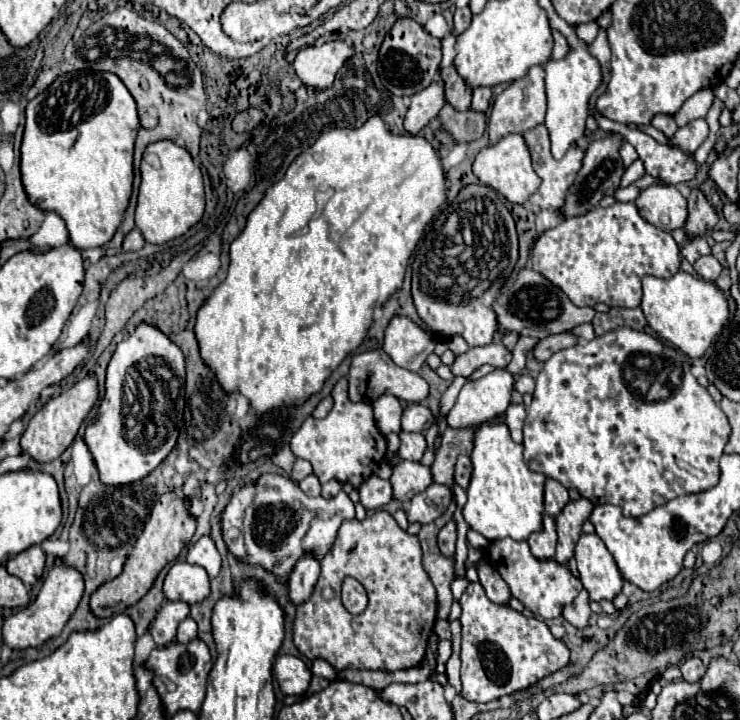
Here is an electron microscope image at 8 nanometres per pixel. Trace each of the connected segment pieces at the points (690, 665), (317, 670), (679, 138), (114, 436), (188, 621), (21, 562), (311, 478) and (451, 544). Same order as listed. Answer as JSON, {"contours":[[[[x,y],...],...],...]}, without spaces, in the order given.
{"contours":[[[[690,657],[690,659],[686,659],[686,661],[680,665],[680,671],[682,671],[684,681],[696,683],[696,681],[700,681],[700,679],[706,675],[706,665],[704,665],[698,657]]],[[[314,659],[312,661],[312,673],[318,675],[318,677],[326,677],[330,681],[336,679],[336,669],[328,661],[324,661],[324,659]]],[[[698,119],[698,121],[692,121],[692,123],[688,123],[688,125],[684,125],[684,127],[680,127],[668,141],[668,145],[670,147],[676,147],[676,149],[680,149],[680,151],[684,151],[684,153],[694,153],[704,141],[706,141],[706,137],[708,137],[708,125],[706,125],[706,121],[704,119]]],[[[140,323],[132,335],[118,343],[106,371],[104,399],[84,433],[102,483],[138,481],[170,453],[178,439],[178,421],[184,409],[184,381],[184,355],[158,327]]],[[[186,617],[186,619],[180,623],[180,627],[178,627],[176,641],[182,641],[182,643],[186,643],[186,641],[192,641],[196,635],[198,635],[196,621],[194,621],[192,617]]],[[[34,545],[12,557],[6,563],[6,569],[10,575],[16,575],[24,585],[34,585],[44,573],[44,561],[46,561],[44,551],[38,545]]],[[[308,475],[306,479],[302,479],[302,481],[298,483],[298,487],[300,487],[306,495],[310,495],[310,497],[318,497],[318,495],[320,495],[320,481],[318,481],[316,475]]],[[[448,521],[438,533],[438,547],[444,557],[452,557],[456,549],[456,523]]]]}

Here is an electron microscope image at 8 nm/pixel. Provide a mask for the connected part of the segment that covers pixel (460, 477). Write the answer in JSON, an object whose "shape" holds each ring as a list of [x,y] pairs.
{"shape":[[[460,455],[456,461],[456,471],[454,471],[454,481],[462,487],[468,489],[470,483],[470,457],[468,455]]]}

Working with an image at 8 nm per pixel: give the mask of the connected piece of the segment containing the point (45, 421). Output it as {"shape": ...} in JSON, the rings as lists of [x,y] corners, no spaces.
{"shape":[[[88,375],[86,379],[78,381],[74,387],[70,387],[68,391],[60,393],[58,397],[52,397],[28,423],[26,431],[22,433],[22,453],[30,455],[34,461],[38,463],[50,463],[54,459],[58,459],[74,441],[82,421],[86,419],[86,415],[90,413],[92,405],[98,399],[98,387],[96,387],[96,379],[92,375]]]}

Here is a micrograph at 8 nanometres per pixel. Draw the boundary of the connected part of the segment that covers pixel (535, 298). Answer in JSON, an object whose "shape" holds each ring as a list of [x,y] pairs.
{"shape":[[[524,267],[518,273],[518,279],[512,283],[510,293],[502,291],[494,299],[492,309],[498,319],[498,335],[506,335],[506,333],[514,331],[518,335],[528,335],[528,337],[536,337],[536,339],[544,339],[552,333],[564,333],[576,325],[590,323],[592,317],[596,315],[596,311],[592,307],[576,307],[562,289],[552,285],[546,277],[542,277],[538,271],[534,271],[530,267]]]}

